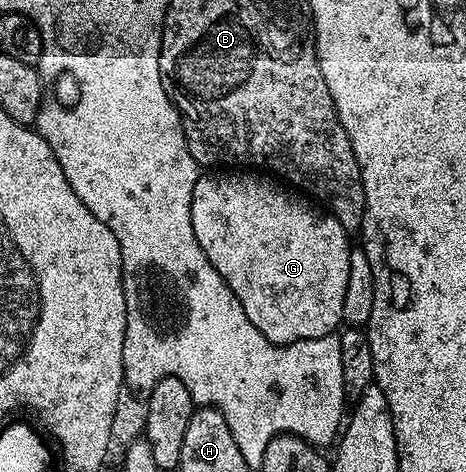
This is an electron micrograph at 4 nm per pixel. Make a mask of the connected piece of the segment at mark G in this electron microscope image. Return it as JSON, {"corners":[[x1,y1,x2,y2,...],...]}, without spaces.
{"corners":[[220,168,215,172,201,173,200,179,194,184,194,196,192,197,190,216,194,224,194,236,198,240,202,252,206,252,210,264,214,264,214,268,220,273,222,280,234,292,234,296,240,301,240,306,246,312,250,324,254,324,254,328,258,328,258,332,262,332,262,336,266,336,268,342,285,348,291,347,293,342,314,340,327,334,336,334,338,327,344,322,342,304,346,300,346,280,350,272,350,252,353,249,350,243,348,243,348,238,350,238,349,231,342,228,342,224,333,214,317,208,307,197,293,192,287,185,281,184,279,181,273,180,263,173,231,174,230,171,224,169,228,168]]}

